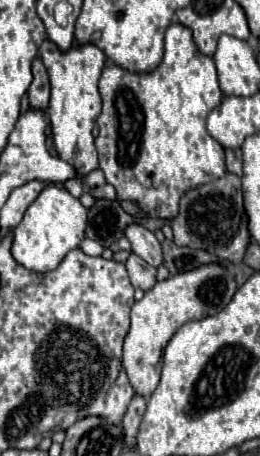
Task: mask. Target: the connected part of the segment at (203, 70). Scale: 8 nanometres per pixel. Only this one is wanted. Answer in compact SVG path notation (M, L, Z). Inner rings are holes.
M174 23L166 29L164 57L158 69L150 75L130 73L114 63L106 65L100 77L102 113L96 119L100 135L96 137L98 163L106 181L116 189L118 201L132 201L144 215L174 219L178 203L188 189L212 183L226 173L224 149L206 131L206 117L222 101L216 67L212 57L198 51L192 41L192 31Z

